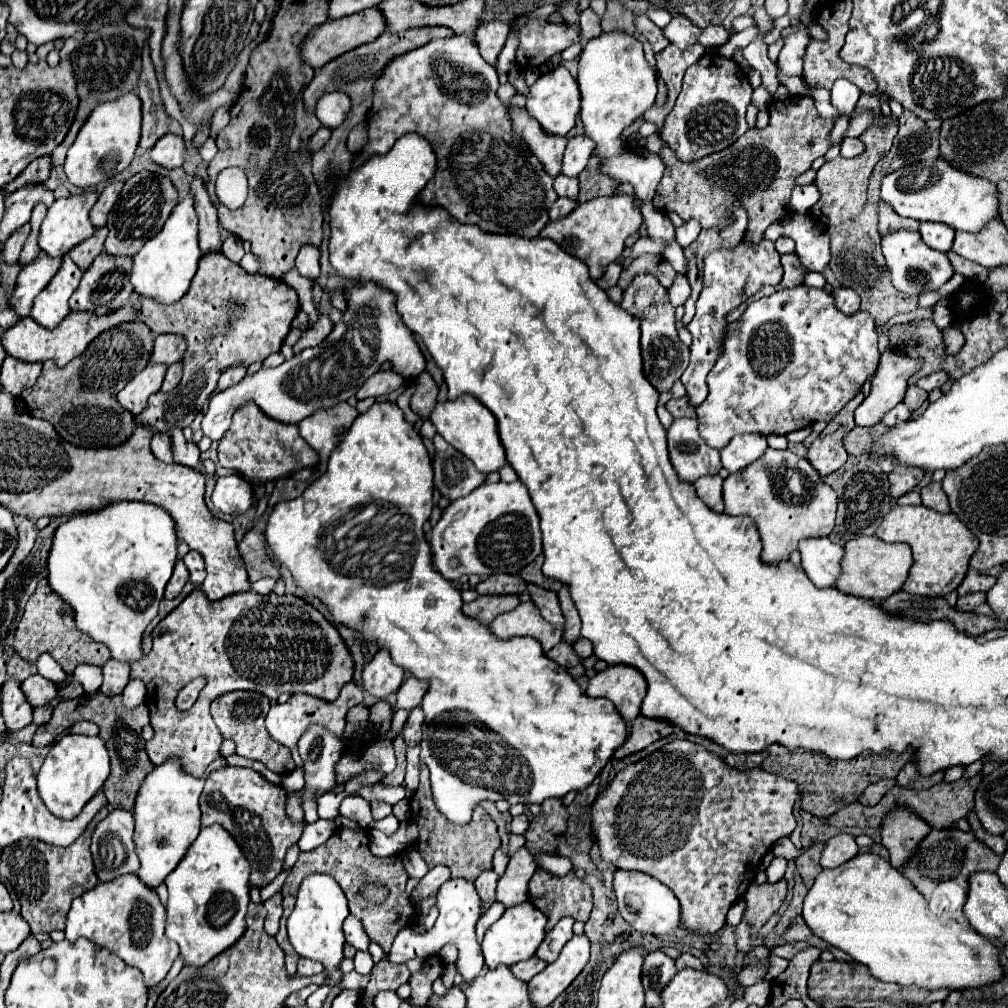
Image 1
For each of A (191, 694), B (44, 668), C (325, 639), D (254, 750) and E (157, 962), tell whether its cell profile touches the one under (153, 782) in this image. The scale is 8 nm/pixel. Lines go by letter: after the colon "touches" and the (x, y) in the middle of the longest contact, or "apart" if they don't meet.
A: apart
B: apart
C: touches (180, 767)
D: apart
E: touches (145, 884)

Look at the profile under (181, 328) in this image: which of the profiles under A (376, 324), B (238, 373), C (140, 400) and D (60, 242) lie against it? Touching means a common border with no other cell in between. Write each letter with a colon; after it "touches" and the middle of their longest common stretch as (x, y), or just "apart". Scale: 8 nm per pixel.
A: touches (207, 402)
B: touches (226, 369)
C: touches (147, 403)
D: apart

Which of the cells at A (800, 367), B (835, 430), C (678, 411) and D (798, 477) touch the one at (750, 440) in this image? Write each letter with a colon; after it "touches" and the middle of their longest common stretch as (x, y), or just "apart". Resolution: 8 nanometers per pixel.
A: touches (742, 434)
B: apart
C: apart
D: touches (750, 462)

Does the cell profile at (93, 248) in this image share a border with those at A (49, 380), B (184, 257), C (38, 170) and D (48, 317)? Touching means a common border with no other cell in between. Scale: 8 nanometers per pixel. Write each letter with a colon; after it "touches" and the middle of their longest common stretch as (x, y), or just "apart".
A: apart
B: apart
C: apart
D: touches (75, 263)

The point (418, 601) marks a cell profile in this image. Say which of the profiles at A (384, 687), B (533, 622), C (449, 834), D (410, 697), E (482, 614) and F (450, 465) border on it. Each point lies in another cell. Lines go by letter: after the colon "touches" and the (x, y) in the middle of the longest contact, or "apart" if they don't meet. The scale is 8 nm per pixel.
A: touches (393, 661)
B: touches (515, 637)
C: touches (436, 804)
D: touches (422, 679)
E: touches (471, 617)
F: touches (433, 474)

